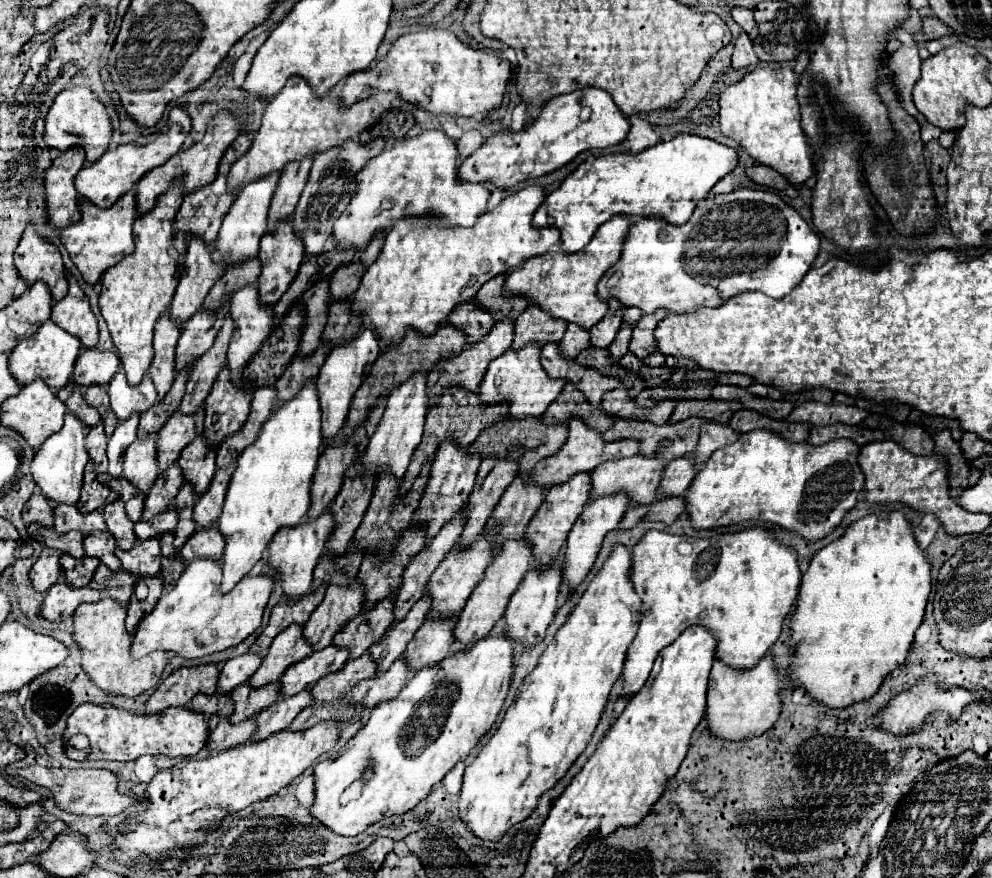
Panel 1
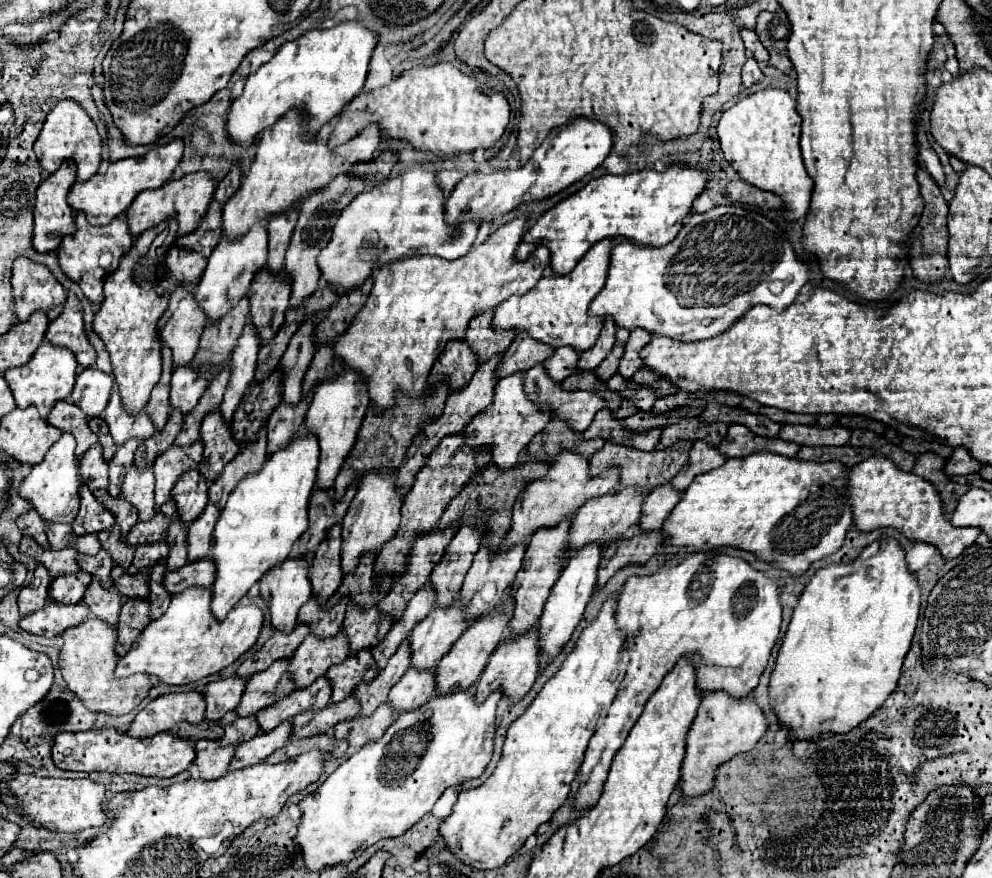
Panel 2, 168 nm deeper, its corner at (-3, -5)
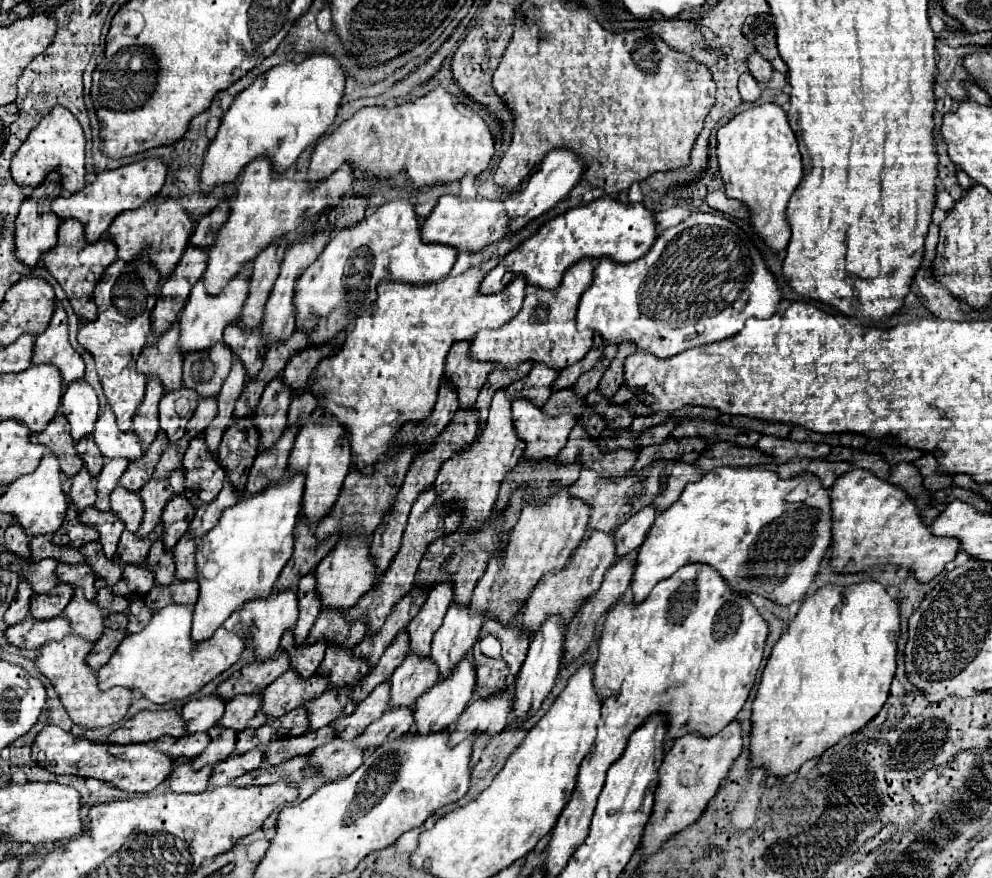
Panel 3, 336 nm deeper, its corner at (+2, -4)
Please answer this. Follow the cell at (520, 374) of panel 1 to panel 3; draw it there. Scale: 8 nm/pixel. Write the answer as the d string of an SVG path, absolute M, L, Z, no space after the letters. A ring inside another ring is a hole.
M500 388L492 398L490 416L486 420L486 426L482 428L482 434L478 434L474 442L466 444L466 448L456 452L450 460L446 460L434 482L440 502L446 504L454 500L464 504L462 528L480 528L482 522L492 516L500 482L516 466L522 454L524 442L516 438L516 428L512 424L512 402L506 394L506 388Z

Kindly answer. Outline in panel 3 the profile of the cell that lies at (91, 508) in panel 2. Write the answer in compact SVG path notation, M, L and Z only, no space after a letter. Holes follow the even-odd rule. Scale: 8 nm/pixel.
M70 502L68 506L68 514L66 514L66 524L62 524L52 540L56 544L62 544L62 546L74 546L74 548L80 548L82 544L86 542L94 542L98 540L100 534L96 532L96 528L88 526L88 524L80 524L80 518L78 518L78 512L76 512L76 506Z

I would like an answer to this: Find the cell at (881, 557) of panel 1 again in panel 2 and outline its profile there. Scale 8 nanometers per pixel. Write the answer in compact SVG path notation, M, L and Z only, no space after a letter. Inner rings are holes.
M883 539L879 543L879 549L877 549L877 543L871 543L869 547L865 547L861 551L859 559L855 559L853 563L847 563L847 565L831 563L831 565L827 565L827 567L823 567L823 569L819 569L815 573L815 577L805 587L805 591L799 597L799 603L797 603L797 607L793 611L791 623L787 627L787 633L785 633L783 641L781 641L781 649L779 649L779 655L777 655L773 673L771 673L771 681L769 681L771 709L777 715L779 725L789 729L789 737L793 741L813 741L813 739L817 739L817 737L821 737L825 733L849 733L859 723L869 719L871 713L885 703L885 699L897 687L897 679L899 679L899 673L901 673L901 667L903 667L903 659L905 659L905 655L907 655L907 651L911 647L911 639L913 639L913 633L915 633L915 627L917 627L919 607L921 607L921 589L919 589L913 573L909 573L909 569L907 569L905 551L901 549L901 545L895 539Z

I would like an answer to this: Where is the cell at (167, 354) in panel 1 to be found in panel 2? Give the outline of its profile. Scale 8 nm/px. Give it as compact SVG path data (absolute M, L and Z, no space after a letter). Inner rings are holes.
M165 347L161 355L163 355L163 373L161 373L159 383L151 391L149 403L145 405L145 413L151 417L157 431L161 431L169 419L169 411L171 411L169 409L169 383L171 383L171 373L173 373L171 351Z

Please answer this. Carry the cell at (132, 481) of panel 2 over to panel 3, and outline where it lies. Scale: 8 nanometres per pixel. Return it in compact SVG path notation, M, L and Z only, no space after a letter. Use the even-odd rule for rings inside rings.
M116 486L114 492L110 494L110 508L124 520L126 530L136 532L140 528L140 520L144 516L144 506L140 504L140 492L128 492L126 488Z

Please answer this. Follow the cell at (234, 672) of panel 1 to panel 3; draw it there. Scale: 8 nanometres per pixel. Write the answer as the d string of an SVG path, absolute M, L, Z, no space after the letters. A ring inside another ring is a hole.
M216 694L204 696L200 700L190 700L182 708L182 718L186 720L188 732L206 732L220 720L222 714L224 714L224 700L220 700L220 696Z

